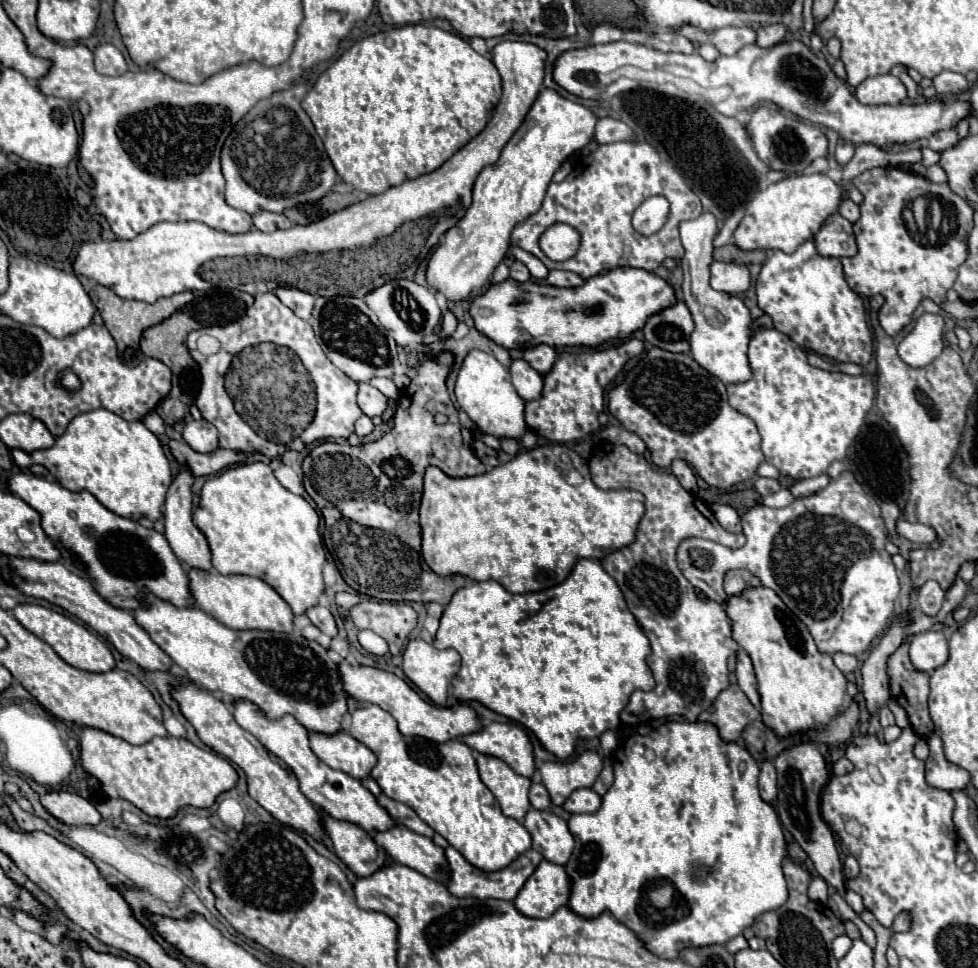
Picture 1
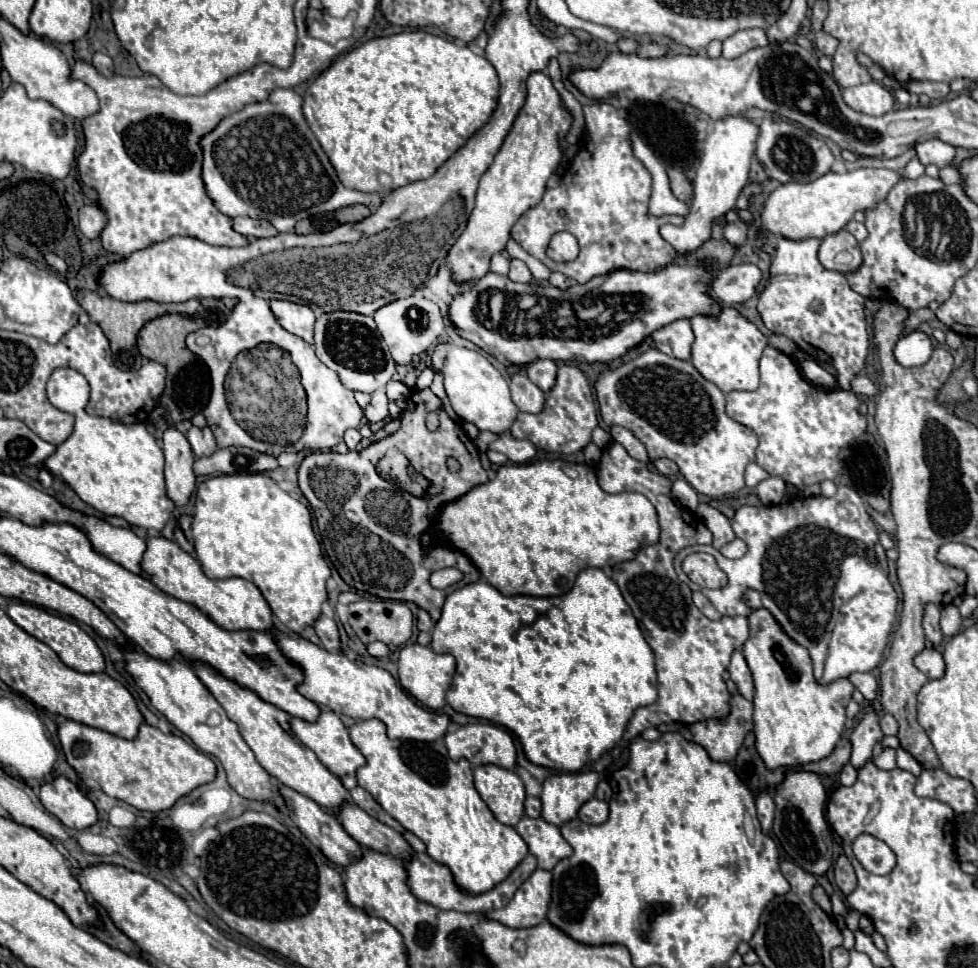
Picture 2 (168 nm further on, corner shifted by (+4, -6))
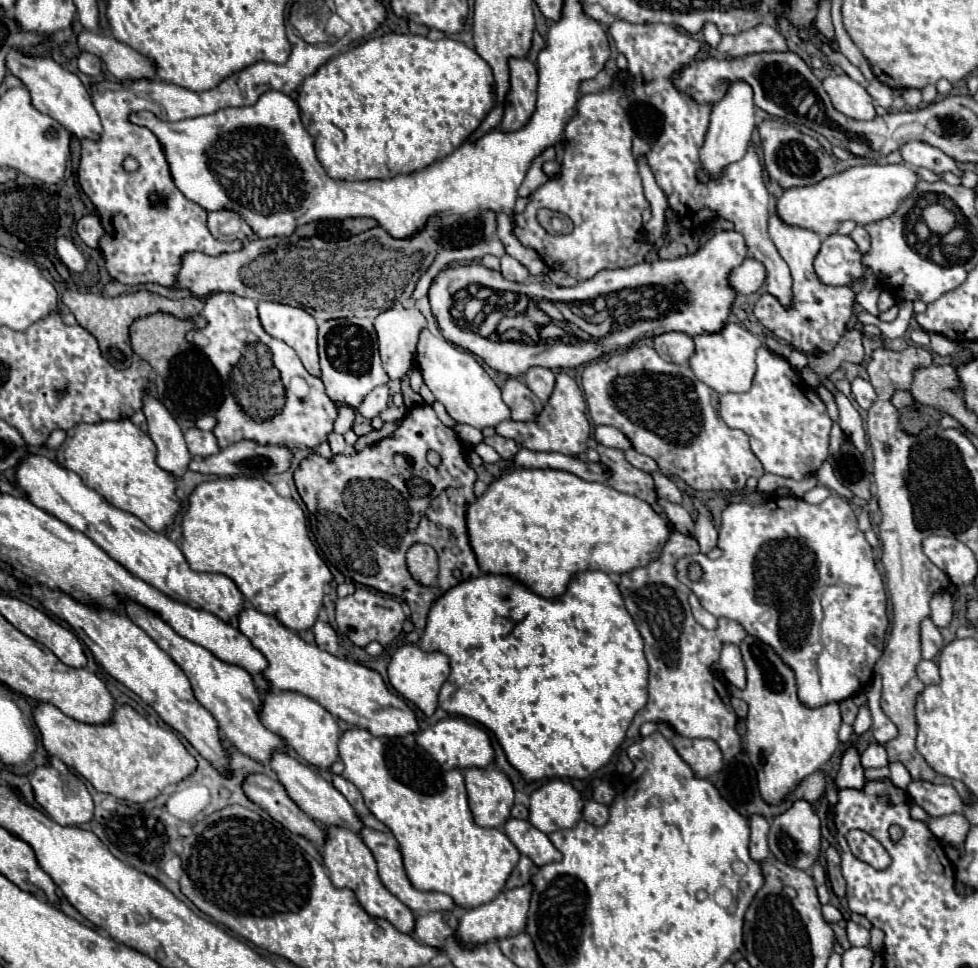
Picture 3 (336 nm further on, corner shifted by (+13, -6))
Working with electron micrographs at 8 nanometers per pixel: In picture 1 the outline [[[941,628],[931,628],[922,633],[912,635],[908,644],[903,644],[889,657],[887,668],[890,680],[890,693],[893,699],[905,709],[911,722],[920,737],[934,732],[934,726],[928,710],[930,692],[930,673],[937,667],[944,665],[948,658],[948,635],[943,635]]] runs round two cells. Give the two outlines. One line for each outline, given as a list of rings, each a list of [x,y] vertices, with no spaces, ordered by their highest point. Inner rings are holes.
[[[931,628],[912,635],[908,640],[908,654],[911,664],[927,674],[944,665],[948,658],[948,635],[943,635],[941,628]]]
[[[908,644],[895,650],[889,657],[887,668],[891,696],[907,712],[912,728],[920,737],[934,732],[928,710],[930,674],[915,669],[911,664]]]

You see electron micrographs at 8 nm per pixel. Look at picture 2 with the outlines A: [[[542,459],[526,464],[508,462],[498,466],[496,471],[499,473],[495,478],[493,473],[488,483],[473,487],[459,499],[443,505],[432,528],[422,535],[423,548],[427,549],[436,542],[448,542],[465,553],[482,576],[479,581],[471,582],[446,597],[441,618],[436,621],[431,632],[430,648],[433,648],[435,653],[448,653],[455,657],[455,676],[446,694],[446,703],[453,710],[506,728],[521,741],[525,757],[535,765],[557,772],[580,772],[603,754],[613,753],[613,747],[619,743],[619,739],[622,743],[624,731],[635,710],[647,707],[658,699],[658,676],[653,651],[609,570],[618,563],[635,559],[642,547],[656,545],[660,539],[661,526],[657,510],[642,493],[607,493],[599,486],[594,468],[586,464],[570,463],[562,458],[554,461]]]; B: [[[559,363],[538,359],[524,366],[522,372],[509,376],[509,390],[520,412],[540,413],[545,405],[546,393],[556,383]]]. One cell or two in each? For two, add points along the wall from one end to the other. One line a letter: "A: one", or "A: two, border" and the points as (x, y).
A: two, border (608, 571), (597, 566), (583, 568), (570, 589), (559, 596), (505, 595), (482, 578)
B: two, border (523, 370), (533, 382), (545, 393)

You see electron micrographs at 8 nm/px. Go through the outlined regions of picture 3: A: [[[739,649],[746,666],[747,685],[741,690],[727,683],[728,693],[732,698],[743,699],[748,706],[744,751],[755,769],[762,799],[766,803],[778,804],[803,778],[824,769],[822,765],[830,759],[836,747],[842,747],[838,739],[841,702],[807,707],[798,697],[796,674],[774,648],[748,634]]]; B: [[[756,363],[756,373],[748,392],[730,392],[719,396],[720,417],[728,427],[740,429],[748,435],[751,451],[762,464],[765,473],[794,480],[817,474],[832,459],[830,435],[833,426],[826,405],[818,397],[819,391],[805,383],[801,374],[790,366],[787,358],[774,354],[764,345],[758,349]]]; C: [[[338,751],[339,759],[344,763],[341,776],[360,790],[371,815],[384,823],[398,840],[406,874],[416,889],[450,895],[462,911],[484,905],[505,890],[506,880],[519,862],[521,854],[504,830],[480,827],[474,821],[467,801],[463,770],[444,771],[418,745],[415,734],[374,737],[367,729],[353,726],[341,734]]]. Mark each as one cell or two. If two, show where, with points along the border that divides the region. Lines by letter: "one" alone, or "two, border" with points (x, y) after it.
A: one
B: one
C: one

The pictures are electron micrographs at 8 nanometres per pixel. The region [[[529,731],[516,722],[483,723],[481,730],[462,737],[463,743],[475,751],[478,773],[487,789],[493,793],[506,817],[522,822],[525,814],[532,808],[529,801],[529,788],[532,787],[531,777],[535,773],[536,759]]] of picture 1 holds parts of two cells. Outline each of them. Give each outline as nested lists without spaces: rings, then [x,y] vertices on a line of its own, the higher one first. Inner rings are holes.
[[[492,721],[483,723],[481,730],[461,739],[475,752],[497,757],[518,775],[531,778],[536,770],[536,759],[529,734],[524,726],[516,722]]]
[[[475,752],[478,773],[487,789],[493,793],[506,817],[522,822],[532,808],[529,801],[531,778],[515,773],[505,761]]]

